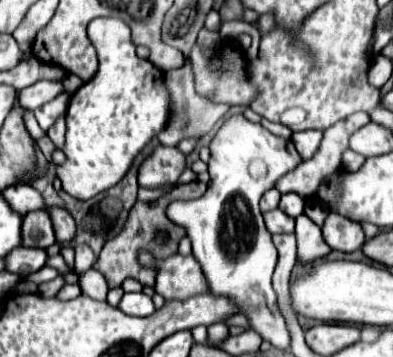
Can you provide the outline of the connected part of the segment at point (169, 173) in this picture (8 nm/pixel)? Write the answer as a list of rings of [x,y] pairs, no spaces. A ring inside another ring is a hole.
[[[158,146],[150,158],[146,158],[138,172],[138,182],[142,188],[158,190],[164,186],[174,188],[186,166],[186,158],[176,148]]]

